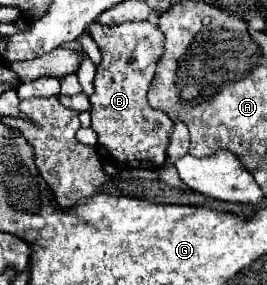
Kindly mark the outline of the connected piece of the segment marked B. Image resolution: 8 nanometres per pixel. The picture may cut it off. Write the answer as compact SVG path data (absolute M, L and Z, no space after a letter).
M147 20L117 26L93 22L89 26L89 36L103 56L95 74L95 92L89 96L93 104L91 128L97 132L99 144L109 150L115 164L121 168L159 170L167 162L167 144L173 122L165 112L149 106L147 90L155 76L157 60L163 54L163 32Z

